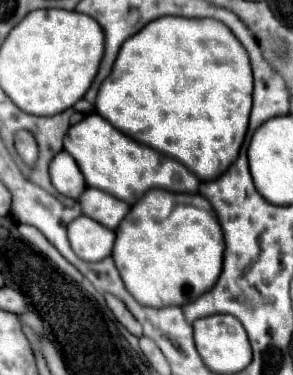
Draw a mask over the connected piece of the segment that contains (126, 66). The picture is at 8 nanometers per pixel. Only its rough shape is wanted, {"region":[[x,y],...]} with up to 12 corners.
{"region":[[162,16],[128,38],[96,112],[202,182],[252,108],[242,44]]}

